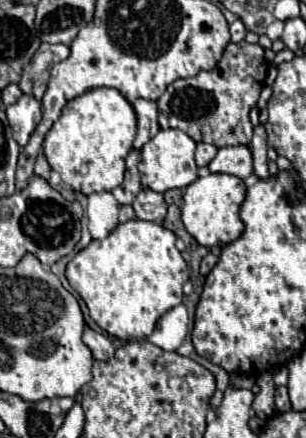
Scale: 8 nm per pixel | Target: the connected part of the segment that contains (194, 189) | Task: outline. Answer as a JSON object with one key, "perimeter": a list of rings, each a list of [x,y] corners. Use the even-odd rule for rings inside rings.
{"perimeter":[[[210,173],[208,177],[196,179],[192,185],[186,187],[182,197],[182,221],[186,231],[204,247],[224,247],[236,241],[242,231],[244,223],[240,219],[240,205],[246,197],[246,185],[242,179],[226,173]]]}

